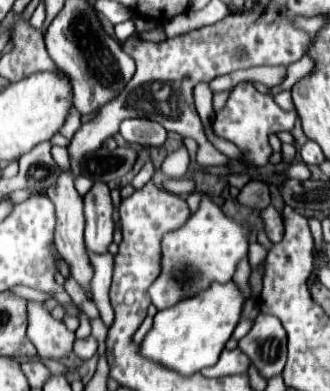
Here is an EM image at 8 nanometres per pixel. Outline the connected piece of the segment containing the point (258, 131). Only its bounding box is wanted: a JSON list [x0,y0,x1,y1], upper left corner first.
[215,83,295,167]

